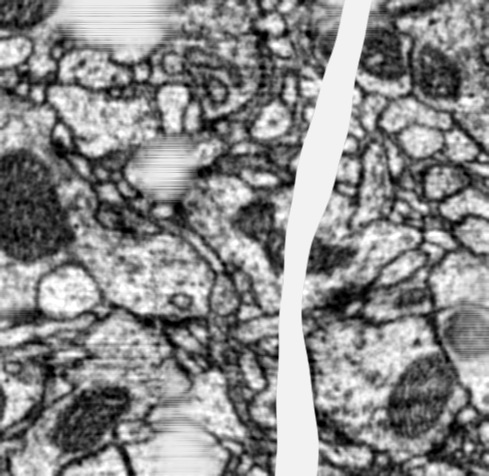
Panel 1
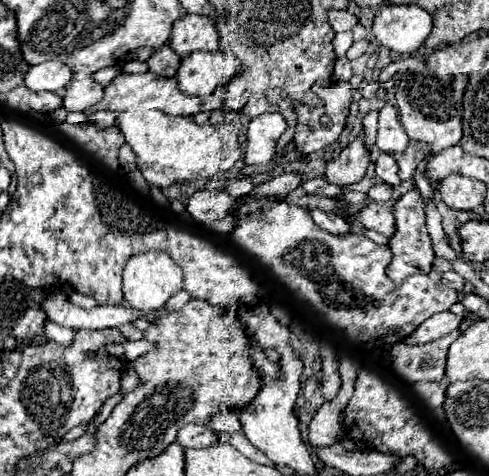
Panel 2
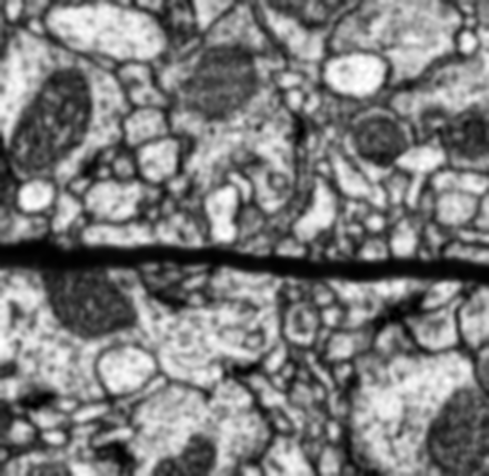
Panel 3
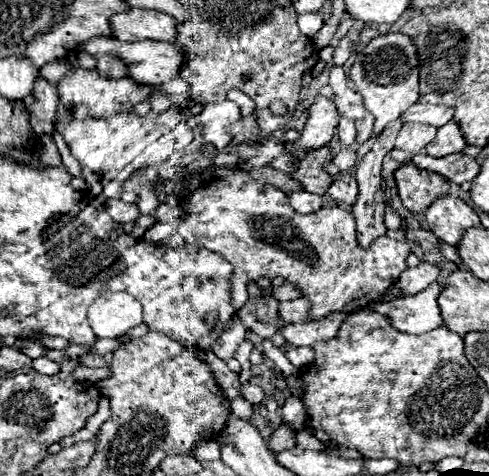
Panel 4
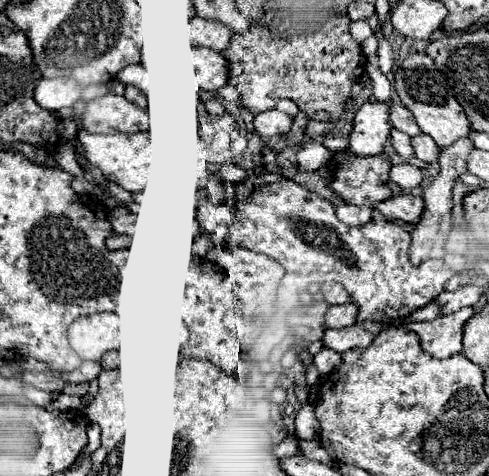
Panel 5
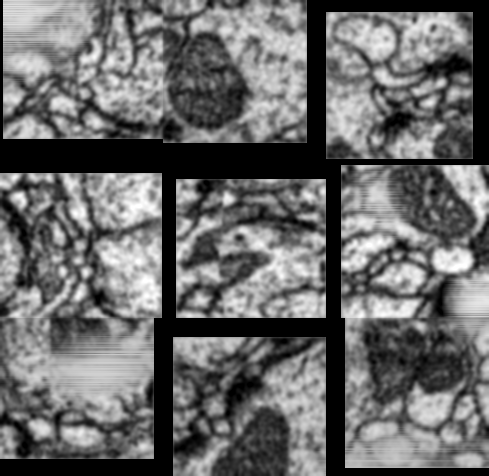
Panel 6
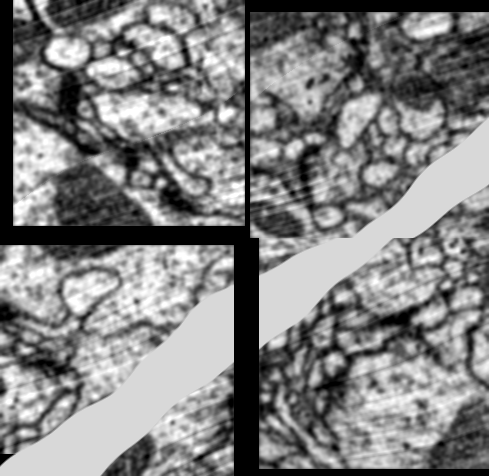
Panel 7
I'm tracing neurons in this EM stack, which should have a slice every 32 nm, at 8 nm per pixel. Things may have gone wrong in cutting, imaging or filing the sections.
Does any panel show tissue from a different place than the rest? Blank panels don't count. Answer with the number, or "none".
none

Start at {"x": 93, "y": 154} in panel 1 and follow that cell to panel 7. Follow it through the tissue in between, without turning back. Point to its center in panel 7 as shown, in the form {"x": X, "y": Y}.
{"x": 140, "y": 117}

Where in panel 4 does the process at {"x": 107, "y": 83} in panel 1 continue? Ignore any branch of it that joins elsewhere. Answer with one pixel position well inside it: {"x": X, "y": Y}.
{"x": 85, "y": 93}

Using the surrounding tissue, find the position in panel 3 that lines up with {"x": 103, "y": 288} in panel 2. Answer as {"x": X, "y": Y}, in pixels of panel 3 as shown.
{"x": 82, "y": 386}

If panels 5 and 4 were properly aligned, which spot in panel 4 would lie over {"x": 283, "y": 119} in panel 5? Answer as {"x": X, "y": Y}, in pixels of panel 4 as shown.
{"x": 236, "y": 110}

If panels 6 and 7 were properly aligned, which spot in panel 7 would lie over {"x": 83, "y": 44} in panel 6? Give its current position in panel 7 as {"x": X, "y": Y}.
{"x": 464, "y": 239}

